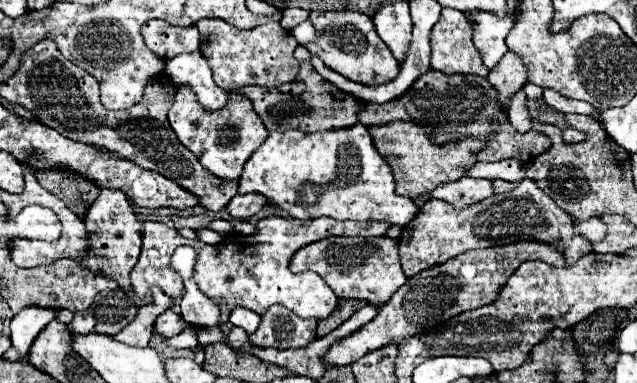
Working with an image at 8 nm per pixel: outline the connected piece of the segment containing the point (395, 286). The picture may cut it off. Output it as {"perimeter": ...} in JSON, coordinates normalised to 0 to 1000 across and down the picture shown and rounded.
{"perimeter":[[[512,619],[468,650],[455,676],[455,708],[493,708],[534,781],[571,781],[584,796],[609,791],[612,775],[637,739],[625,676],[625,629],[612,619]]]}

